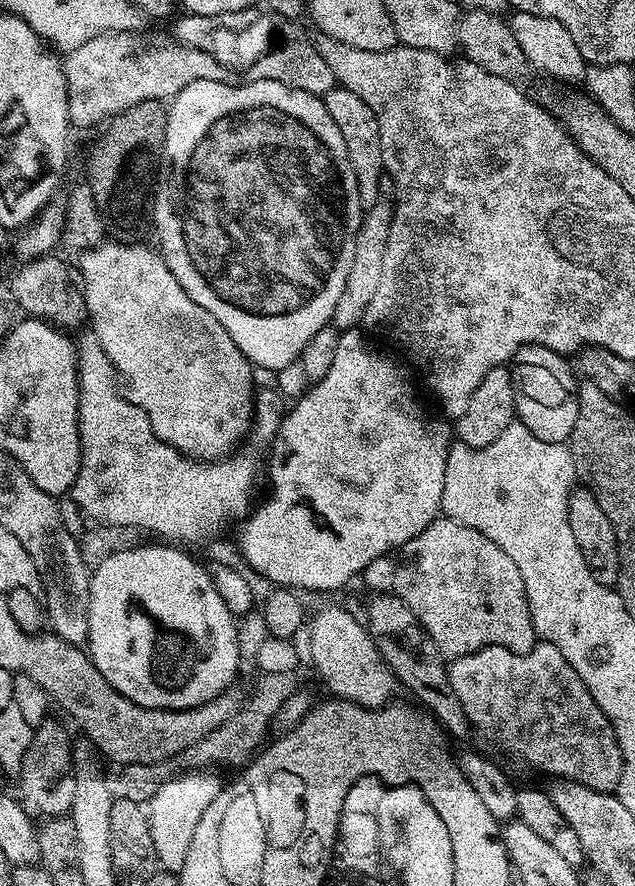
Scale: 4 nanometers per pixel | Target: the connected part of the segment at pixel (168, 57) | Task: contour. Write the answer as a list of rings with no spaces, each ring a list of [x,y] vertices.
[[[127,32],[91,36],[86,42],[82,42],[82,46],[63,57],[62,83],[68,98],[68,122],[73,129],[88,128],[96,123],[99,125],[117,112],[125,112],[127,108],[143,100],[167,101],[190,86],[190,82],[199,80],[223,84],[273,80],[318,97],[323,97],[325,92],[334,87],[330,66],[326,66],[322,54],[318,54],[311,43],[284,42],[288,44],[281,48],[280,45],[273,47],[272,51],[258,58],[258,62],[237,70],[228,68],[206,50],[191,48],[175,38],[156,40],[144,48],[143,42],[134,37],[135,35]]]

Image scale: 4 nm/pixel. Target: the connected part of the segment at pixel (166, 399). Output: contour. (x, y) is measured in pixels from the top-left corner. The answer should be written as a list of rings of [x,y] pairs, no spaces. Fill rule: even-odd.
[[[101,242],[96,247],[89,248],[88,251],[85,251],[79,257],[81,260],[78,280],[82,285],[84,301],[88,307],[90,331],[98,338],[98,342],[102,346],[106,358],[112,363],[119,383],[122,385],[124,395],[127,396],[131,404],[138,406],[144,411],[148,419],[148,424],[154,430],[157,438],[169,444],[170,447],[177,448],[182,455],[193,460],[219,462],[231,457],[234,452],[232,447],[248,431],[254,428],[254,387],[252,388],[254,365],[251,360],[247,360],[244,357],[242,350],[238,350],[234,338],[230,338],[230,334],[218,322],[218,318],[214,318],[214,314],[210,314],[210,310],[204,310],[196,300],[192,300],[190,294],[186,294],[186,290],[182,288],[178,282],[178,278],[168,268],[163,255],[155,247],[152,248],[147,248],[144,244],[108,244],[108,242]]]

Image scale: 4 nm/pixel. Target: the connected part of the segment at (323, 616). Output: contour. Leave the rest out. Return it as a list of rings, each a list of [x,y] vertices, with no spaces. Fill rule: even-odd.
[[[336,604],[322,609],[313,620],[311,617],[306,637],[313,655],[311,667],[328,683],[333,697],[351,700],[361,708],[373,710],[385,707],[393,699],[392,691],[398,688],[397,681],[380,659],[367,627],[361,621],[359,624],[346,609]]]

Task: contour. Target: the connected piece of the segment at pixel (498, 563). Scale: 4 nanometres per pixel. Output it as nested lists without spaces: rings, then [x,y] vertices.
[[[437,518],[422,534],[410,538],[398,556],[400,565],[391,573],[391,587],[416,615],[441,656],[465,656],[479,648],[505,648],[514,654],[526,654],[538,643],[524,599],[522,574],[518,574],[514,558],[498,550],[477,528]]]

